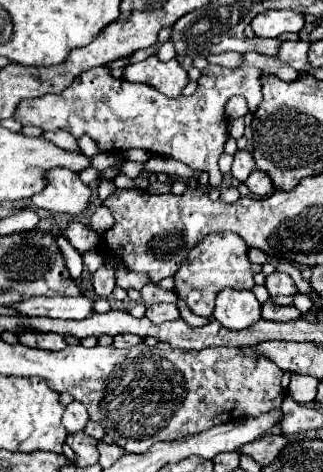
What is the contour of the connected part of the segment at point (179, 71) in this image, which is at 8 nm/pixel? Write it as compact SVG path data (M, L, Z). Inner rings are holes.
M155 55L141 63L127 65L123 77L133 83L147 83L167 97L179 97L183 87L189 83L187 71L177 63L177 59L161 63Z

